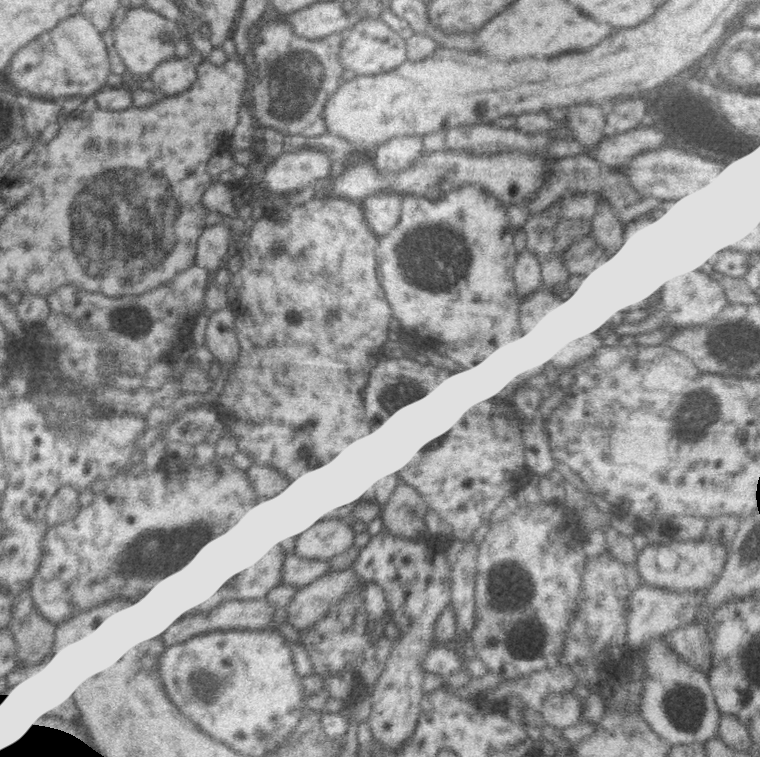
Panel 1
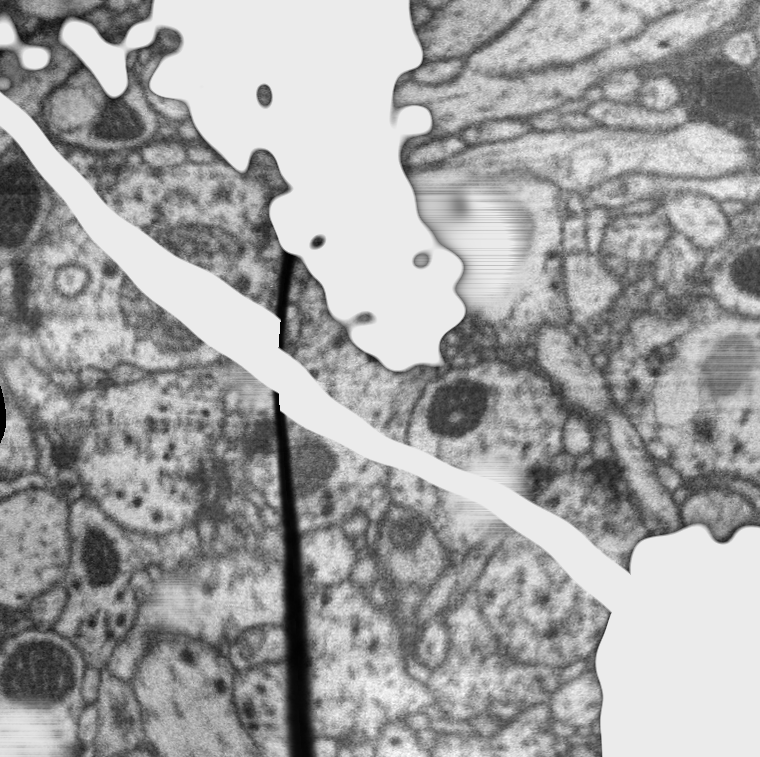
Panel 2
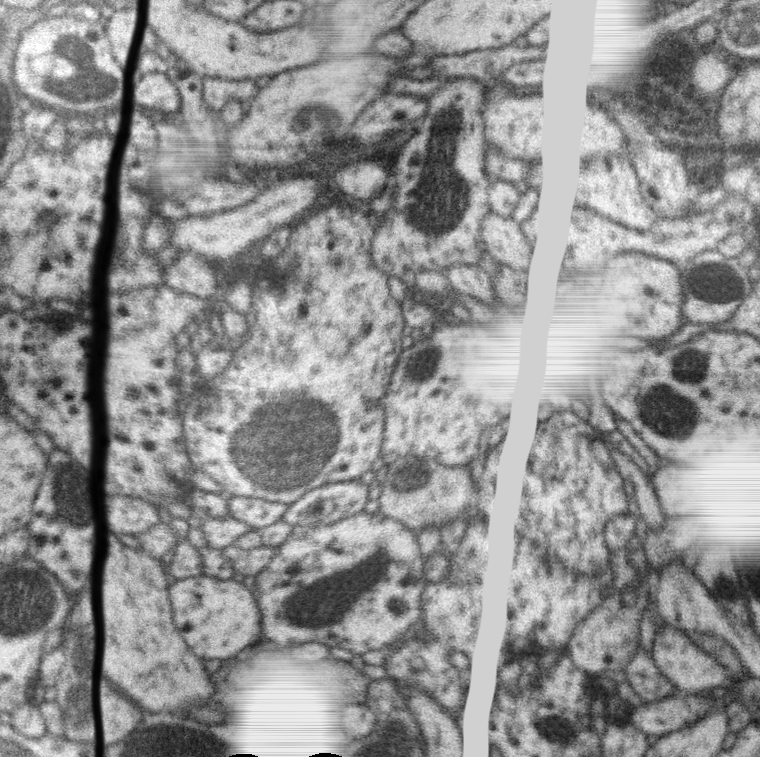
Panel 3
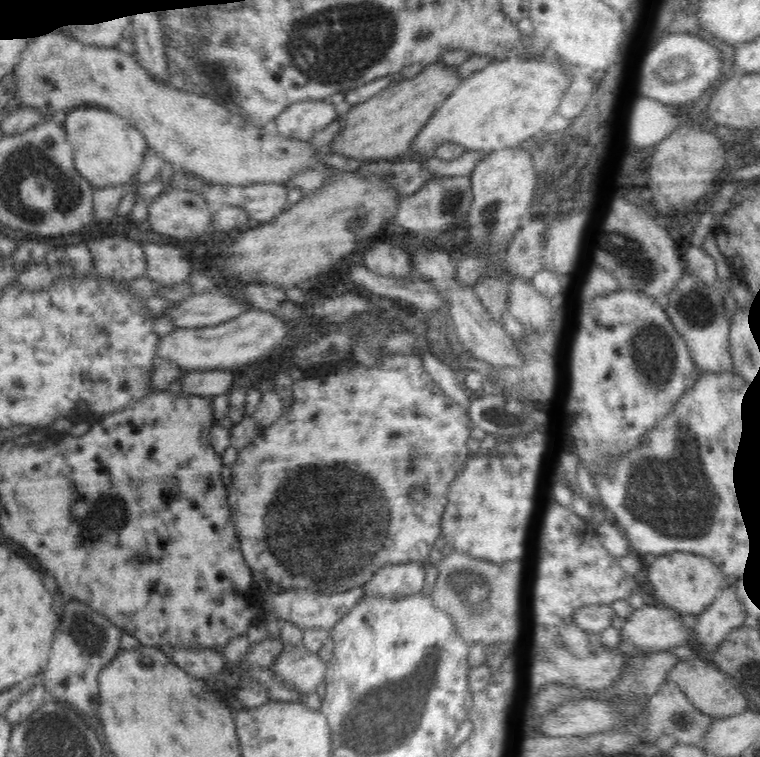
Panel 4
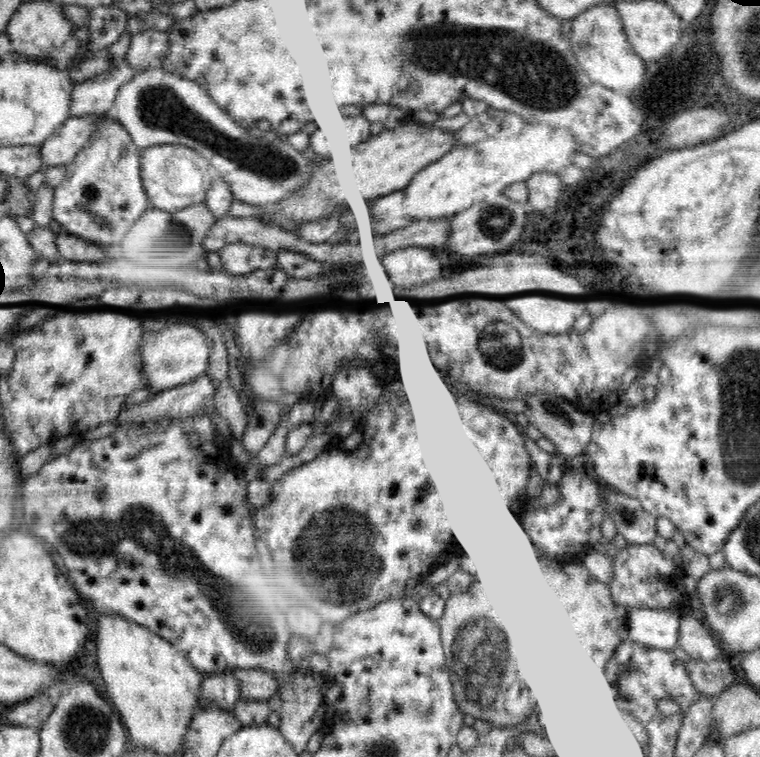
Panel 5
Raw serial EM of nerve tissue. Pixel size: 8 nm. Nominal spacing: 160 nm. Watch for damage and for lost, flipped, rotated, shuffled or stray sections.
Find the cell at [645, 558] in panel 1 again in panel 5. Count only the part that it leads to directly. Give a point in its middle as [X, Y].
[743, 610]

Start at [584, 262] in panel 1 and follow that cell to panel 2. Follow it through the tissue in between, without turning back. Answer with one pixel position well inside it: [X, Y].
[638, 238]

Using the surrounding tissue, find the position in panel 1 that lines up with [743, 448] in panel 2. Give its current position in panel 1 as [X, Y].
[708, 513]

